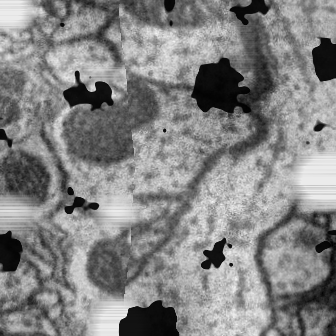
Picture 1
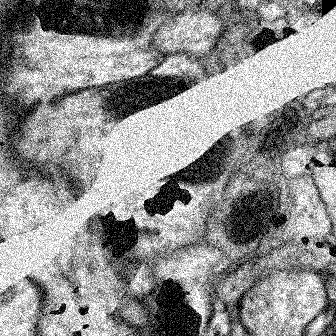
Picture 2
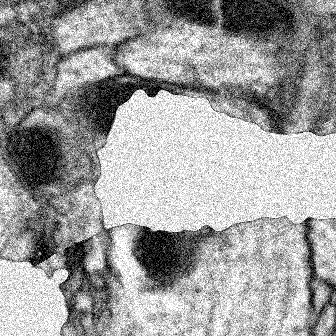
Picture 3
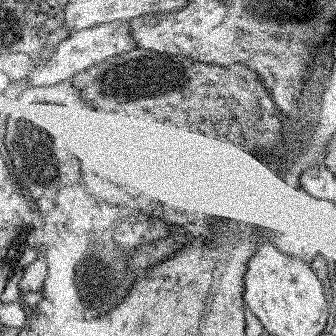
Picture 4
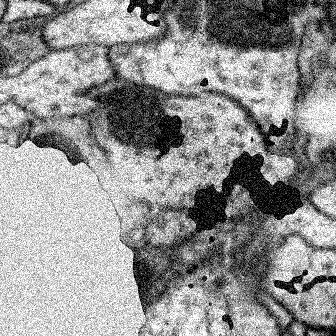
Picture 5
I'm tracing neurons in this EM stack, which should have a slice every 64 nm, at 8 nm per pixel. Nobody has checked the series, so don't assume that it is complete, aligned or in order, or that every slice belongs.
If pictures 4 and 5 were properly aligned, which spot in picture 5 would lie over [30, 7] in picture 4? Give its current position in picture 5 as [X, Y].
[4, 29]

